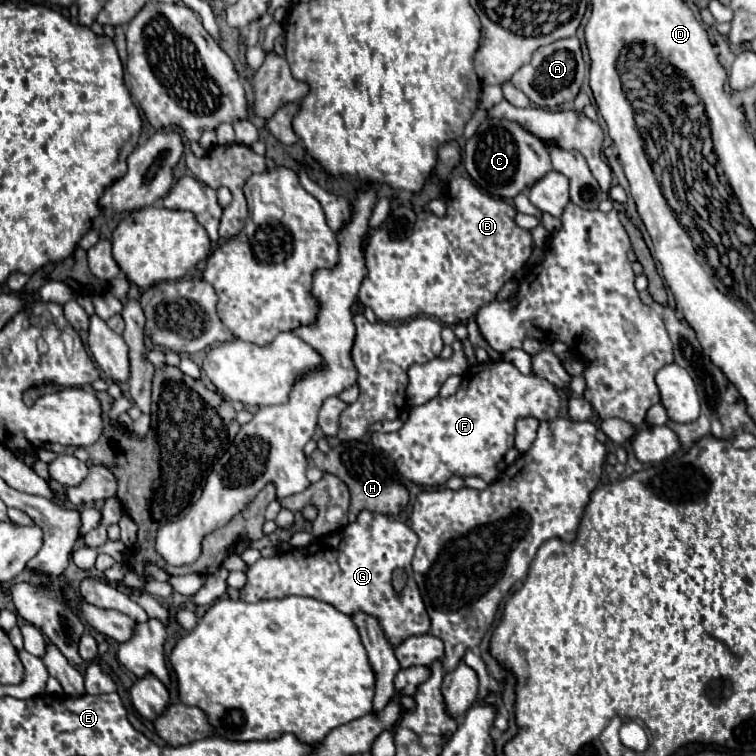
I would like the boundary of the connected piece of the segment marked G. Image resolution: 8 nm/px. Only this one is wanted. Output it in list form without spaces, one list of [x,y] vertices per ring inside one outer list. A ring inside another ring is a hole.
[[[361,511],[353,523],[345,525],[343,529],[339,529],[335,533],[315,539],[309,547],[281,551],[269,559],[261,557],[247,571],[247,585],[241,589],[241,599],[247,603],[257,603],[261,599],[281,599],[285,595],[305,595],[305,597],[325,601],[345,615],[363,611],[367,615],[373,615],[379,621],[389,645],[395,649],[409,637],[425,635],[431,625],[421,593],[411,575],[411,559],[413,559],[415,547],[417,547],[417,535],[405,523],[391,519],[387,515],[381,515],[381,513]],[[395,569],[403,569],[407,573],[407,585],[403,587],[401,593],[397,593],[391,585],[391,573]]]

